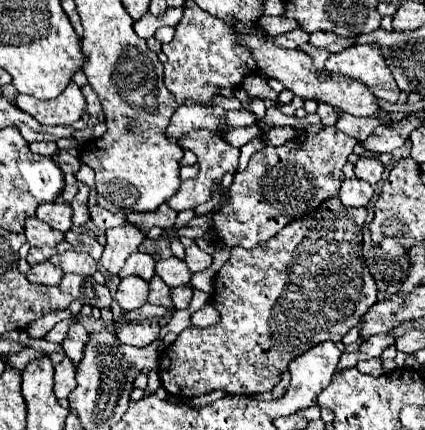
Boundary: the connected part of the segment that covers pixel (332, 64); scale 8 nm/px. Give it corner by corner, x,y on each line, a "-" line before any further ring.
355,44
343,52
331,54
325,68
335,74
363,80
381,100
387,100
391,104
399,100
399,88
387,70
383,56
379,56
379,48
373,48
369,44

